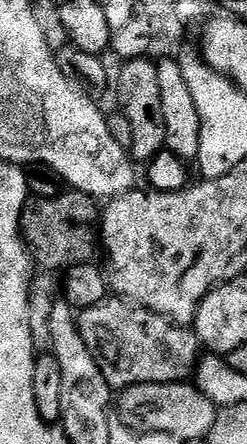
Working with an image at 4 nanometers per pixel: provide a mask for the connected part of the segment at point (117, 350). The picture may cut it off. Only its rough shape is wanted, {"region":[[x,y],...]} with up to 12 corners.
{"region":[[127,300],[81,310],[113,391],[184,382],[200,339]]}

